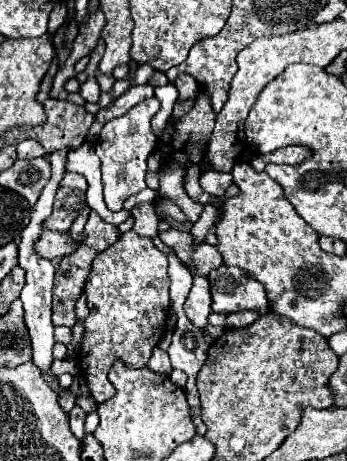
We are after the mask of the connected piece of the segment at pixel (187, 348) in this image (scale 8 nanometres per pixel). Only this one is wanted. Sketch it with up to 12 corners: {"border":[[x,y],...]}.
{"border":[[182,305],[168,355],[172,367],[188,376],[188,397],[196,433],[204,435],[196,375],[208,345],[192,327]]}

